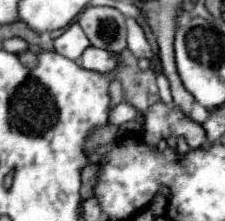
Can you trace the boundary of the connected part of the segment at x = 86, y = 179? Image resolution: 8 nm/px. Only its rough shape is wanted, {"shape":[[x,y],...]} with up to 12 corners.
{"shape":[[88,165],[81,173],[82,200],[93,197],[92,173],[99,173],[96,165]]}

